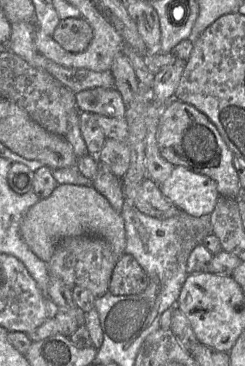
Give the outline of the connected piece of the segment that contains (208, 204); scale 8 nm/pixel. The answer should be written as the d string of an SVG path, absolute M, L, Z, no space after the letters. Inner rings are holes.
M175 166L159 187L176 207L194 217L210 215L220 196L212 179L182 166Z

